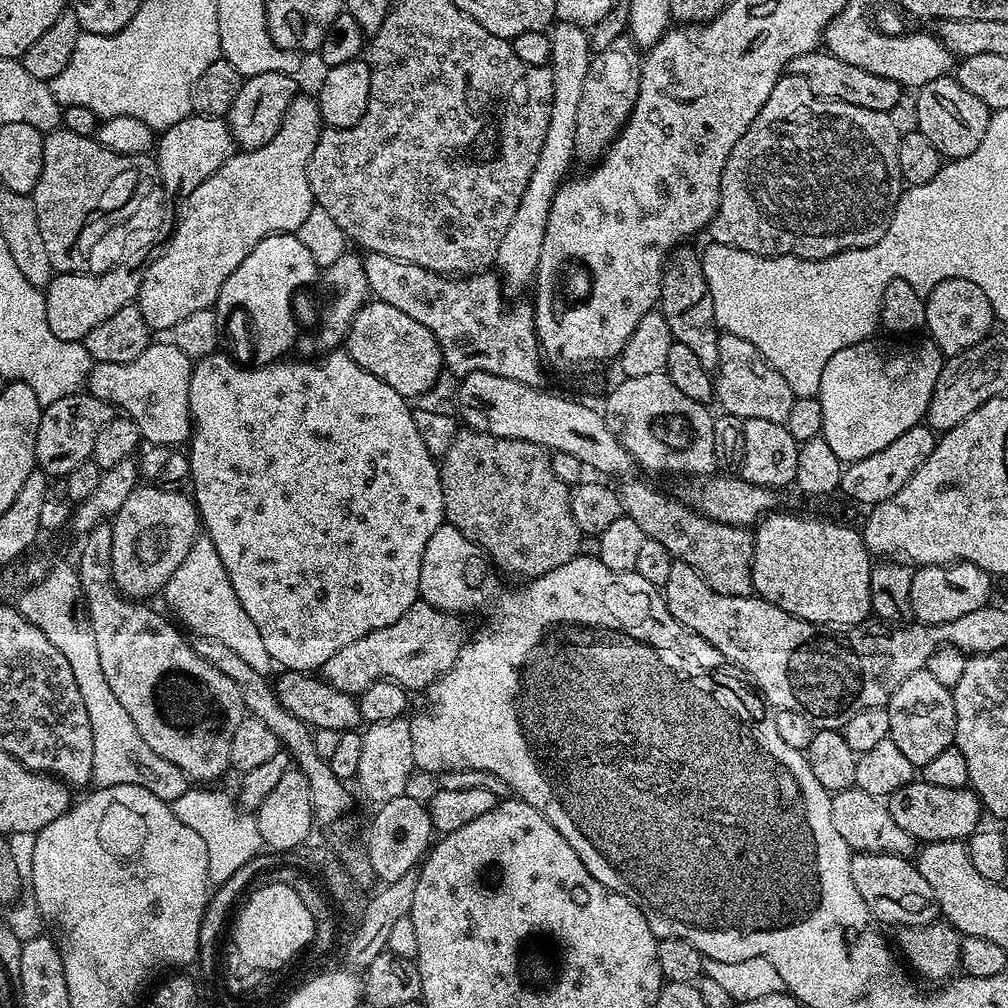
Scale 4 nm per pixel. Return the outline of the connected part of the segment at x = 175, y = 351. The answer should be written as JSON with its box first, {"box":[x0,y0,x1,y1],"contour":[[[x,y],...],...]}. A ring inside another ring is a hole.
{"box":[86,343,194,446],"contour":[[[149,343],[142,354],[134,362],[95,362],[89,369],[86,377],[87,387],[94,398],[106,401],[115,406],[128,419],[135,422],[140,430],[140,435],[152,446],[180,446],[192,435],[192,421],[188,411],[188,399],[190,398],[190,382],[194,360],[182,352],[174,343],[165,344]]]}

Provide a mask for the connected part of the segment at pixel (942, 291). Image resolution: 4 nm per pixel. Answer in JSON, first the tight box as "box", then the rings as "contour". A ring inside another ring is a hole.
{"box":[924,278,994,357],"contour":[[[950,278],[938,282],[931,288],[924,300],[926,310],[926,332],[929,332],[931,343],[935,344],[945,357],[957,356],[962,350],[970,350],[982,342],[993,331],[994,317],[990,298],[966,278]]]}

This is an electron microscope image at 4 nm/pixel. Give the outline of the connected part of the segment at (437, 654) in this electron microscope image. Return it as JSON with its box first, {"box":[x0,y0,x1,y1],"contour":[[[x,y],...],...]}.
{"box":[334,602,466,693],"contour":[[[423,602],[414,603],[410,606],[410,610],[406,610],[406,614],[402,614],[402,618],[398,618],[398,622],[390,622],[390,626],[382,626],[358,638],[358,642],[350,642],[350,646],[340,651],[334,668],[340,672],[356,672],[357,693],[365,692],[370,685],[379,680],[389,680],[409,690],[415,688],[427,690],[439,676],[446,674],[446,670],[454,666],[460,649],[466,643],[466,632],[464,636],[464,628],[460,625],[460,620],[459,615],[443,612]]]}

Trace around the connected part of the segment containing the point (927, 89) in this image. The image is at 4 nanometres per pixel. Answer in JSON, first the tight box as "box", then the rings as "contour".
{"box":[915,75,990,160],"contour":[[[951,75],[940,76],[934,82],[925,84],[915,93],[916,124],[915,127],[938,149],[941,157],[948,160],[961,160],[974,150],[978,142],[986,138],[986,126],[990,119],[990,110],[970,90],[966,90]]]}

